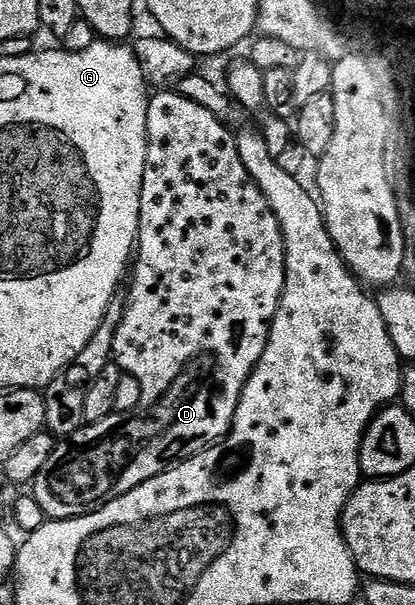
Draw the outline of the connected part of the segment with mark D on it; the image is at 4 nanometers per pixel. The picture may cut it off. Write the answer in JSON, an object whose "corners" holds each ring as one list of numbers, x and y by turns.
{"corners":[[160,90,160,92,151,97,148,101,148,157,146,158,146,170,142,178,142,198,140,199,140,235,136,237,136,247,134,249,134,263,130,268,130,283,127,285,126,291,128,294,128,305,124,311,122,318,122,326,118,326,118,330,114,334,114,354,112,359,125,374,138,378,138,386,142,386,142,402,138,402,138,406,133,412,121,412,102,418,102,422,94,422,80,429,72,436,67,437,63,442,57,443,54,454,50,454,50,459,46,462,46,466,42,466,42,470,38,470,35,480,30,485,30,495,36,499,38,506,45,514,45,517,53,520,69,520,75,516,85,516,91,512,96,512,102,506,106,506,110,502,114,502,114,498,118,498,122,494,126,494,130,490,134,490,134,486,142,486,142,482,146,482,150,478,154,478,158,474,162,474,167,468,172,468,179,464,181,460,188,460,191,456,197,456,202,450,206,450,211,444,215,444,227,436,228,431,232,429,234,422,234,414,238,410,238,402,242,398,242,390,246,386,246,382,250,378,250,374,254,370,254,366,262,358,262,354,268,345,268,335,272,329,272,319,276,317,276,311,280,305,282,298,282,290,284,289,284,239,280,233,278,226,278,218,274,218,274,210,270,210,270,202,266,202,266,198,262,194,262,190,258,190,258,186,254,182,254,178,250,178,250,174,246,174,246,166,242,166,242,158,238,158,238,146,236,145,236,137,233,129,225,121,214,118,214,114,210,114,210,110,206,110,202,106,198,106,198,102,190,102,190,98,180,95,179,91,164,92,168,90]]}

